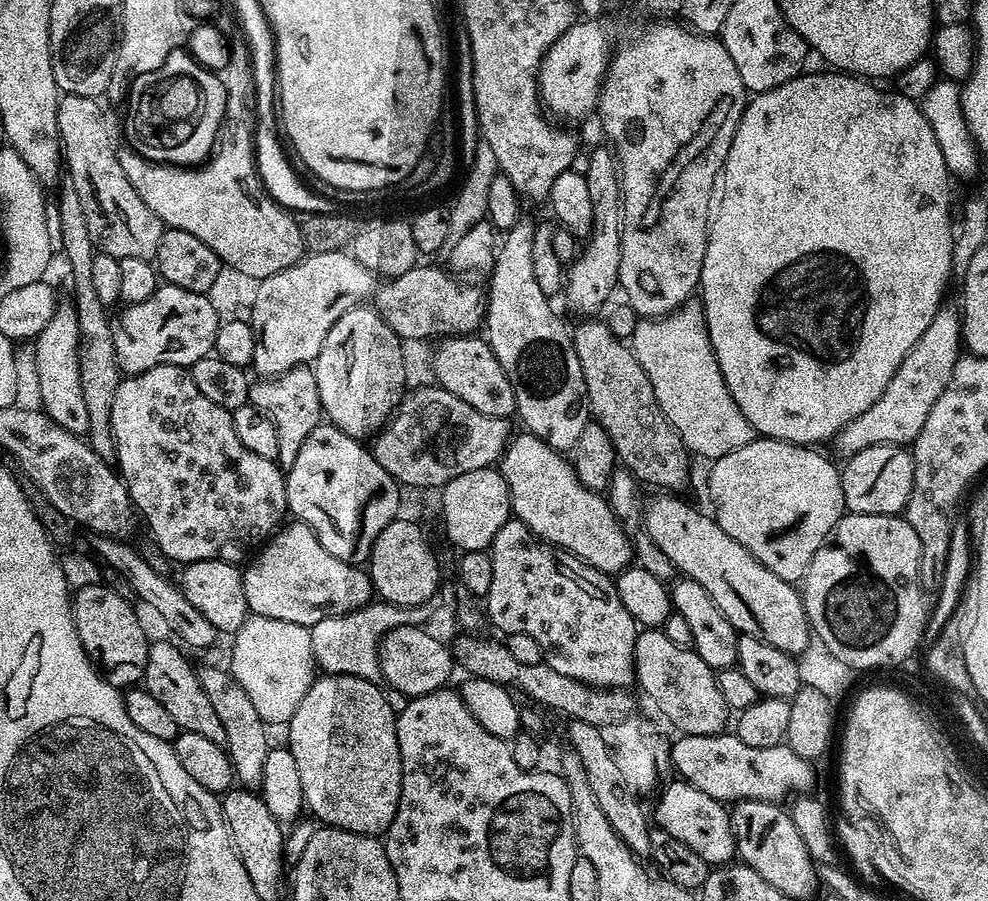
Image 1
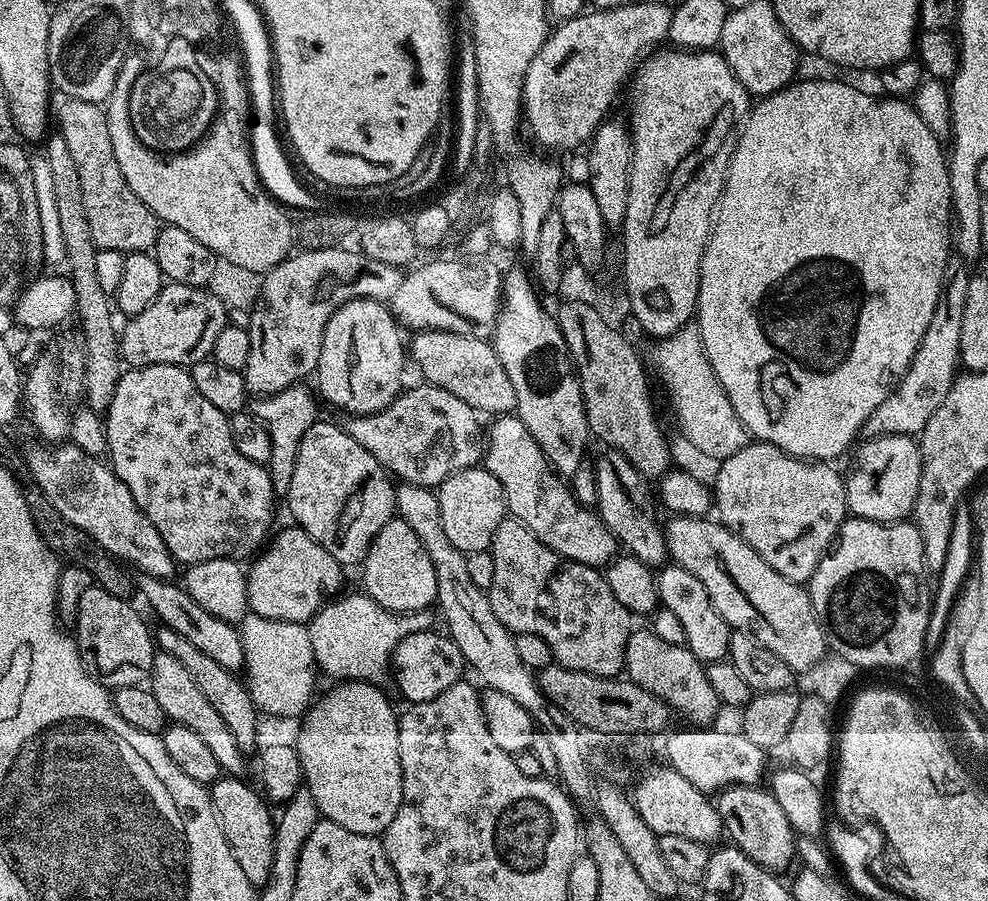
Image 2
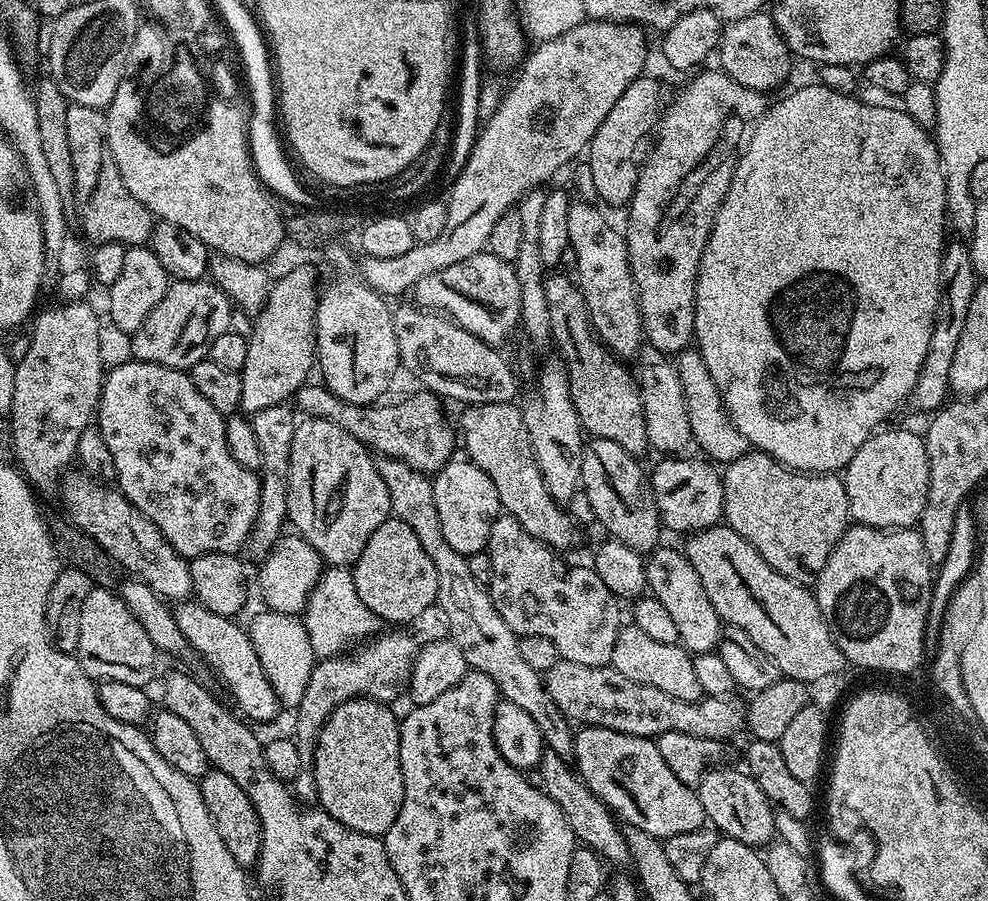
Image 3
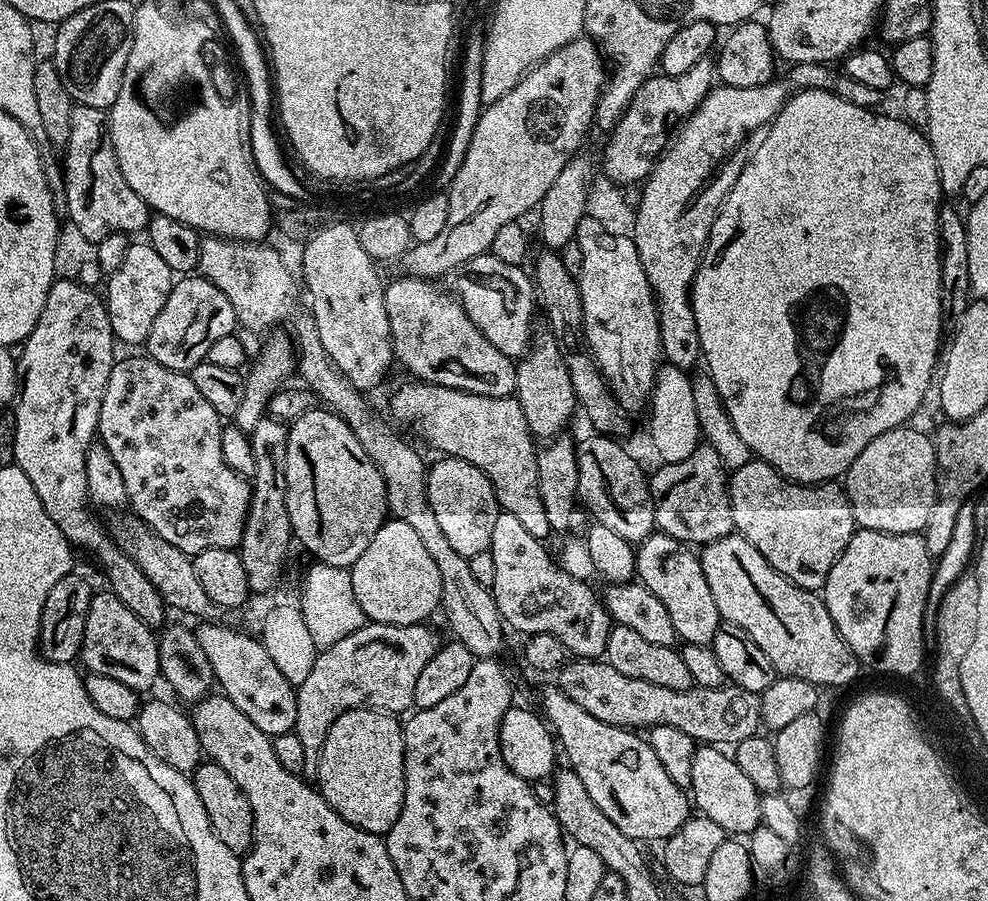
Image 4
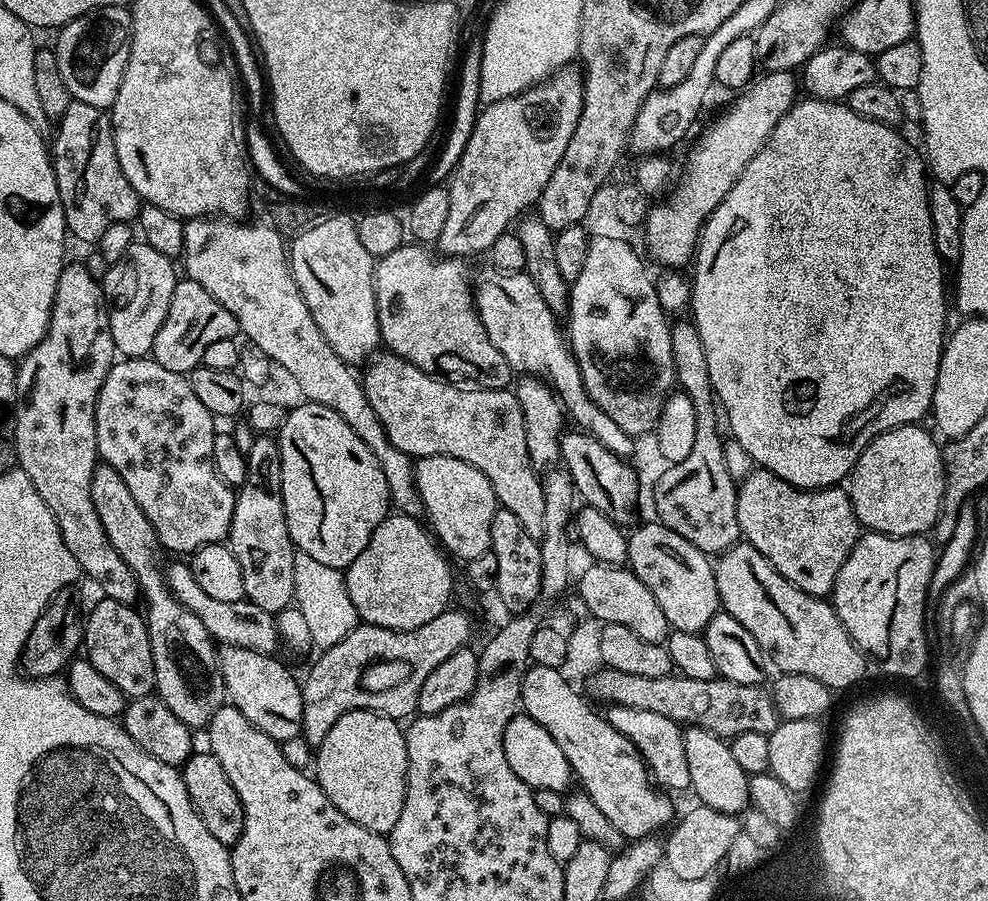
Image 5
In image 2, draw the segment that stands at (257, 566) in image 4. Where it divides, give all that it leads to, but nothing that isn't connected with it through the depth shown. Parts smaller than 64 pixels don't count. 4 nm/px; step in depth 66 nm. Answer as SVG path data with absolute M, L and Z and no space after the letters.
M303 383L291 384L286 390L275 392L269 396L258 396L251 401L250 411L258 417L262 426L266 426L266 434L270 434L270 462L266 466L270 474L270 482L278 494L286 494L290 490L290 478L294 478L294 462L298 458L298 446L302 446L302 438L312 424L317 423L316 400L312 392Z

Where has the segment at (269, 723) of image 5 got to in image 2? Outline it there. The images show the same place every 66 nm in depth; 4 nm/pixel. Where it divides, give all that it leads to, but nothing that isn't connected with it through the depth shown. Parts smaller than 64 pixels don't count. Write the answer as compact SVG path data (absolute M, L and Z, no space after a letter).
M141 575L138 580L138 592L140 596L144 595L145 602L152 607L153 614L160 619L159 623L163 627L174 630L174 634L182 634L182 638L186 638L186 642L198 646L198 650L202 650L202 654L214 658L214 662L218 662L218 666L226 666L233 670L245 667L243 639L237 625L214 618L214 614L210 614L210 610L202 610L202 606L198 606L198 602L194 602L194 598L190 598L188 591L179 583Z

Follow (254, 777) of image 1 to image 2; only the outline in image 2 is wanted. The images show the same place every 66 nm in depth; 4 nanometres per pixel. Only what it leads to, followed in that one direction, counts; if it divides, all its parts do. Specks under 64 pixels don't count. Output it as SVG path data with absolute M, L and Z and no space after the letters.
M163 626L157 627L157 629L154 632L154 640L159 651L174 654L174 658L178 658L178 662L182 662L182 666L186 666L190 678L194 678L194 682L198 682L198 690L202 690L202 694L206 694L210 706L214 706L214 710L218 710L218 714L222 714L222 722L226 722L226 726L230 726L230 734L234 734L234 742L238 742L238 746L245 754L251 753L251 748L257 747L256 716L258 717L258 709L255 702L252 701L247 683L244 683L233 669L218 666L218 662L214 662L214 658L209 658L207 654L202 654L202 650L198 650L198 646L186 642L186 638L182 638L182 634L174 634L174 630Z

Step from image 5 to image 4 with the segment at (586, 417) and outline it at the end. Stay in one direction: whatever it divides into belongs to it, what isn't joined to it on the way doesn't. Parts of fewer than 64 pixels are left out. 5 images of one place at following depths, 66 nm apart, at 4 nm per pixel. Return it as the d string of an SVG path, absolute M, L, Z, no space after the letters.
M491 254L475 256L451 273L451 280L451 291L466 310L470 322L482 330L495 348L513 358L528 351L534 335L532 315L537 315L538 305L532 277L521 265L502 262L502 258Z

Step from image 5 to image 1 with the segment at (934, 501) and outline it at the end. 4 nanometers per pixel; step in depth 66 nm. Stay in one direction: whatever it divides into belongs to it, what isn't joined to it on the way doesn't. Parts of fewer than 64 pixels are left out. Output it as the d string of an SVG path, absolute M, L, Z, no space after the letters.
M899 444L870 446L843 461L842 494L848 512L900 516L907 509L914 486L914 462L911 451Z

